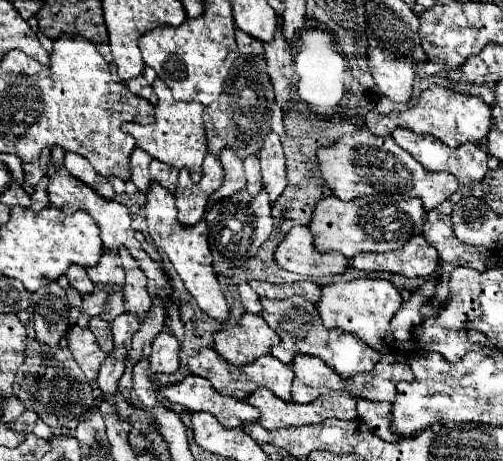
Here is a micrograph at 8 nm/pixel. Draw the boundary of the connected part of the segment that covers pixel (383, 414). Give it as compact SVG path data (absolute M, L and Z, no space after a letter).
M363 398L357 400L357 410L359 410L359 418L369 426L369 430L373 430L373 434L381 436L383 440L401 440L401 434L393 434L391 430L391 422L389 422L389 410L391 404L387 402L367 402Z

